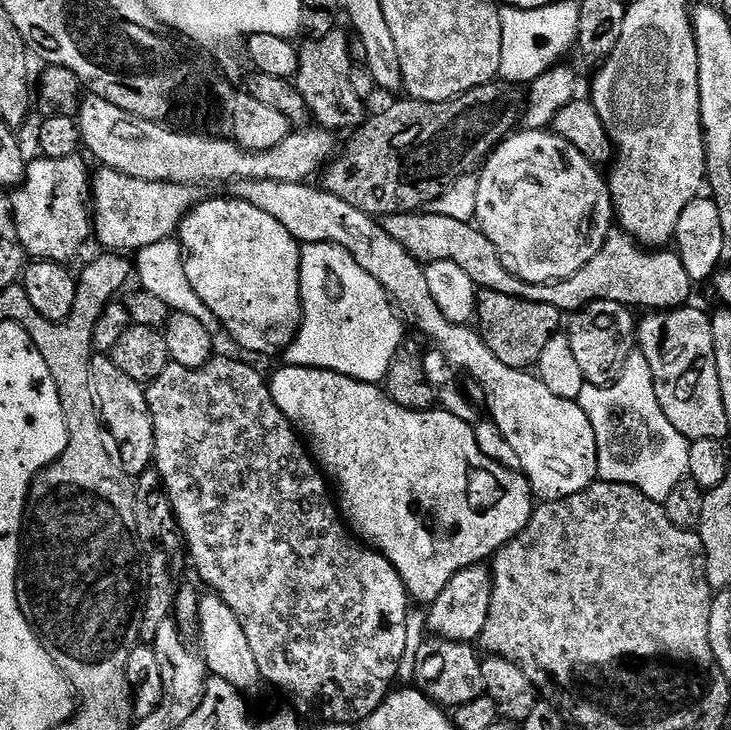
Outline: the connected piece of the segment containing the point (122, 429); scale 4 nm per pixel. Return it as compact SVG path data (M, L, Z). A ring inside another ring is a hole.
M96 354L92 358L92 391L96 394L96 407L100 409L100 419L103 420L108 432L120 451L122 470L133 478L153 467L154 461L154 422L148 409L148 393L145 385L134 382L130 374L118 370L114 366L111 355Z

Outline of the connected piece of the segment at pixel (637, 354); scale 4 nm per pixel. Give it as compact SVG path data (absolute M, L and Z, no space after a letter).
M633 350L622 374L608 387L585 384L578 403L590 418L590 426L594 426L598 476L603 483L634 486L646 498L662 502L670 498L674 486L689 479L691 443L662 414L658 394L654 394L650 362L646 362L643 352Z

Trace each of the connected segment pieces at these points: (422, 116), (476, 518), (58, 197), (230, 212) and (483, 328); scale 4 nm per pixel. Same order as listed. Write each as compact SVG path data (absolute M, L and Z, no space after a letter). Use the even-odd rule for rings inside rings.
M507 82L483 84L466 94L456 96L453 100L443 100L442 102L426 102L425 100L414 100L411 98L403 99L398 101L397 104L390 105L385 112L380 112L377 116L369 115L364 123L355 129L355 132L351 135L353 136L352 142L349 144L348 149L345 150L344 156L343 152L337 155L322 172L322 177L324 176L323 191L342 198L342 202L350 202L350 206L362 210L368 216L383 218L394 214L406 214L407 212L419 212L427 209L428 204L434 202L434 198L438 198L447 188L454 186L454 182L458 182L458 178L475 173L483 165L484 161L491 156L492 151L506 137L512 135L514 129L521 123L526 107L525 93L517 85Z
M288 362L285 368L278 369L273 376L270 376L270 387L278 410L282 410L282 414L286 414L286 418L293 428L306 441L306 447L312 459L316 461L325 477L330 478L334 485L334 492L338 497L338 511L345 525L367 547L380 552L392 563L394 570L398 570L409 597L415 603L417 600L418 603L424 604L423 606L432 605L438 598L438 594L442 594L442 590L446 590L446 582L450 582L450 578L454 578L454 574L458 574L458 570L466 570L475 564L491 561L492 557L496 555L496 551L503 544L509 544L530 522L534 507L530 482L525 478L523 472L515 467L512 467L513 469L507 468L506 465L499 464L496 460L487 460L484 456L476 456L476 432L467 424L469 421L465 417L455 416L453 412L447 410L415 412L409 408L398 406L398 402L391 400L383 387L367 384L361 380L351 380L349 376L343 376L330 370L299 368L295 362Z
M77 154L70 158L46 160L36 158L31 161L26 170L26 178L19 188L11 193L12 221L16 223L18 238L22 242L25 253L33 261L52 260L56 264L67 265L84 248L84 243L94 236L94 225L90 211L90 197L92 195L92 181L89 161L83 160L83 155Z
M235 198L227 199L201 199L196 207L184 217L184 221L180 224L178 239L180 248L184 252L186 278L190 278L190 286L194 286L194 294L198 294L198 298L202 298L202 302L206 302L206 306L214 314L217 325L221 329L224 327L246 351L280 352L287 344L289 347L295 341L298 330L300 329L300 319L304 317L304 307L300 301L300 250L302 245L300 241L292 237L290 230L286 230L286 226L282 226L282 222L278 222L275 218L270 218L270 214L258 210L258 206L250 206L250 202L242 202Z
M480 290L476 293L474 320L480 337L484 339L494 358L498 358L498 362L511 368L528 370L539 365L542 350L546 350L546 342L550 342L550 338L561 331L562 313L554 306L546 306L546 302L526 302L510 294Z

